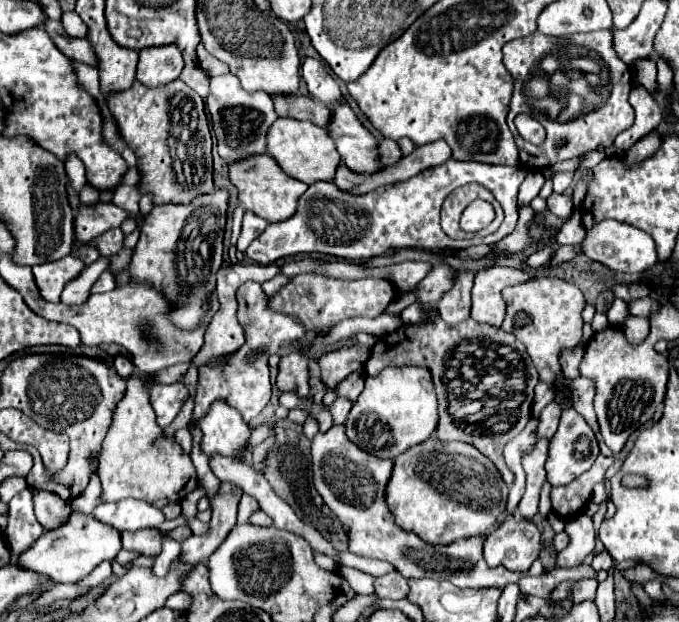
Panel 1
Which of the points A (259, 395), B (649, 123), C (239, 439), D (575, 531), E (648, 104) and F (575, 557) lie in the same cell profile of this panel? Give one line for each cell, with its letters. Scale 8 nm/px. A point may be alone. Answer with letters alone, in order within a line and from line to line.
A
B E
C
D F

